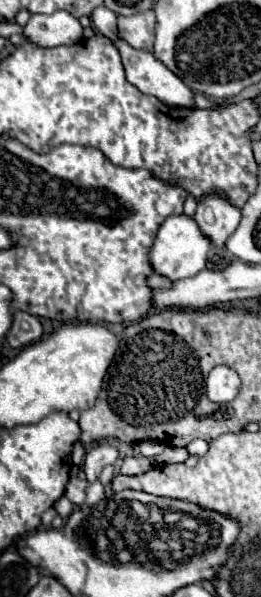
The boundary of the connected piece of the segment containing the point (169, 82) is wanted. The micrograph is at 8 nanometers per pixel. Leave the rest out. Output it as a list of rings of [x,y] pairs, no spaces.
[[[117,38],[113,40],[113,46],[119,50],[127,80],[137,86],[143,94],[151,94],[159,98],[167,106],[177,108],[193,108],[193,92],[179,80],[163,62],[159,62],[151,52],[143,52],[137,48],[131,48],[125,40]]]

